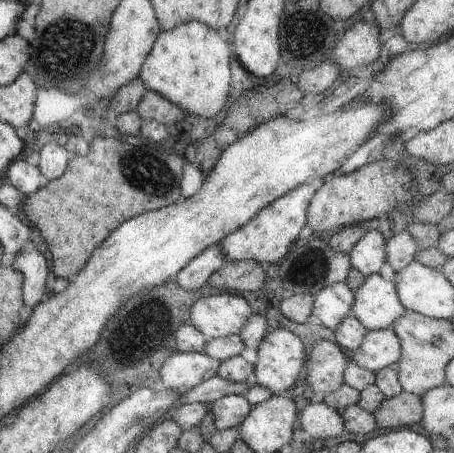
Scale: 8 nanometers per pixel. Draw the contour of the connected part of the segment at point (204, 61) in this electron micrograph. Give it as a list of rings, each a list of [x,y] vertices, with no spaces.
[[[189,21],[158,32],[137,77],[146,90],[160,94],[189,115],[211,118],[223,108],[227,98],[232,81],[231,55],[229,40],[221,39],[207,25]]]

